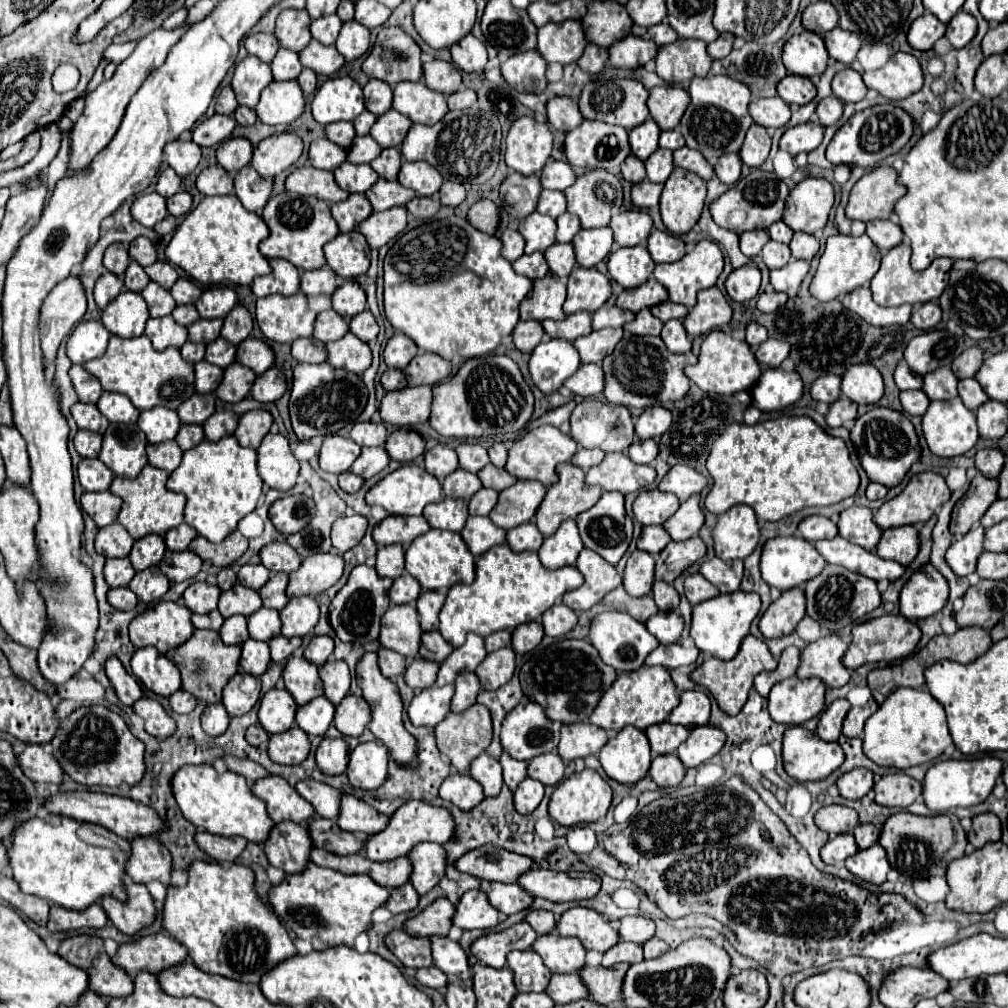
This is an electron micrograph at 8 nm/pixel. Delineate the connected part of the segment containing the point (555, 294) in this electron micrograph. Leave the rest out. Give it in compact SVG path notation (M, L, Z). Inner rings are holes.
M548 273L542 279L534 279L532 293L520 305L520 319L562 319L566 317L562 311L566 299L566 279Z

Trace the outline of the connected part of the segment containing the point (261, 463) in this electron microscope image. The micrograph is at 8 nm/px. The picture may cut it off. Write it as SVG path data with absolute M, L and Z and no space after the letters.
M268 433L258 453L258 473L262 481L278 491L290 491L296 485L300 463L288 447L288 439L280 433Z

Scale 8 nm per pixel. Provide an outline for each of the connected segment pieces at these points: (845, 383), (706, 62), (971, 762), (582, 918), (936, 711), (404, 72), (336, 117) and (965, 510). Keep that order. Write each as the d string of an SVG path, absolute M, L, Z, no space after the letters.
M870 363L850 365L842 375L840 393L854 403L874 405L884 395L884 381L878 369Z
M678 39L658 49L656 73L668 83L690 81L692 77L706 77L712 57L706 53L706 43L700 39Z
M980 757L980 759L950 759L938 761L926 771L926 779L922 785L922 797L926 807L932 813L946 813L954 807L972 807L992 793L996 779L1002 773L1002 761L996 757Z
M580 905L568 909L560 917L556 931L562 937L576 937L586 949L594 949L600 953L606 953L620 941L618 931L600 913Z
M898 687L870 721L866 721L864 729L864 753L882 767L914 767L936 759L948 745L952 745L952 737L948 733L944 707L926 689Z
M398 27L382 29L362 63L362 71L372 79L386 81L390 87L400 81L420 81L420 47Z
M350 77L328 79L314 95L312 115L320 125L352 121L364 111L362 87Z
M978 473L972 479L966 495L954 507L952 521L950 521L950 533L952 535L968 533L982 519L986 509L996 501L998 497L996 491L998 491L998 481Z

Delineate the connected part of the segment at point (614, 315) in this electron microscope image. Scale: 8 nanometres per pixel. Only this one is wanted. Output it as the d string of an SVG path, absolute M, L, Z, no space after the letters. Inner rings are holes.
M600 307L598 311L592 313L592 329L598 331L598 329L604 329L604 327L622 327L624 323L632 321L634 319L634 313L630 311L624 311L620 307Z

